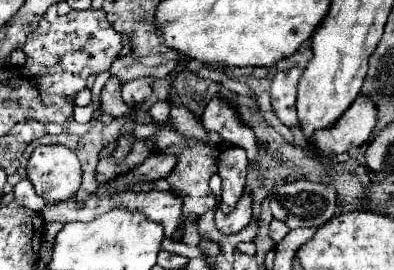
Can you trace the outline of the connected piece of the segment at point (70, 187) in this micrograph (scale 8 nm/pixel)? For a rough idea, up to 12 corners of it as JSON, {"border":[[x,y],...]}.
{"border":[[38,146],[26,172],[46,204],[76,196],[80,162],[66,146]]}

